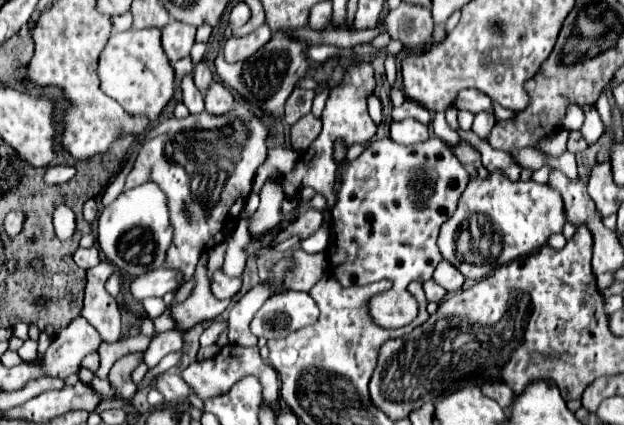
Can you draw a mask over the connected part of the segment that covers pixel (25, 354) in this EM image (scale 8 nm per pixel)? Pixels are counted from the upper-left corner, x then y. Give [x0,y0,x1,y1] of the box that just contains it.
[18,340,38,360]

